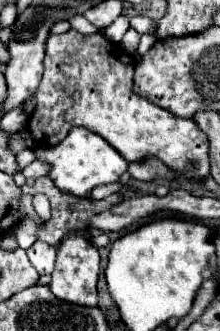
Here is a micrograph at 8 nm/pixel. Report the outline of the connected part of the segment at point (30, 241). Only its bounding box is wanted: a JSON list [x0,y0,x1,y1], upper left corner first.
[16,219,37,250]

